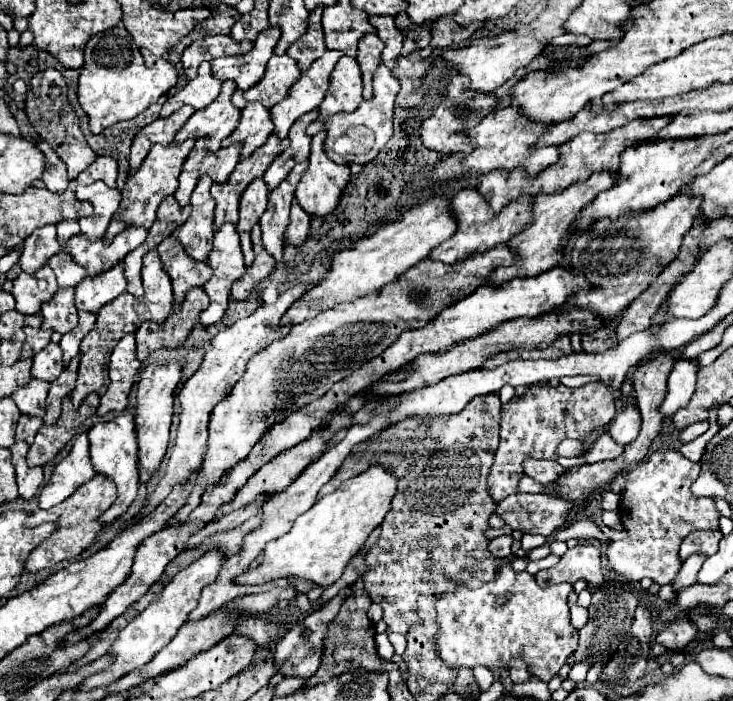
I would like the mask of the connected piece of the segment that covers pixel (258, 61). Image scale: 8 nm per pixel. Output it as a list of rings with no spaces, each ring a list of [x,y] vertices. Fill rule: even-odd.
[[[269,26],[257,36],[257,40],[253,42],[253,50],[249,50],[247,54],[211,60],[213,74],[221,80],[235,80],[237,88],[241,90],[251,88],[263,78],[265,66],[273,56],[275,44],[279,42],[279,34],[281,34],[279,26]]]

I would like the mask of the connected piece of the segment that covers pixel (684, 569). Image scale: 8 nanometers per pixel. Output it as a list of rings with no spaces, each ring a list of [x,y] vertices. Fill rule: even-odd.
[[[693,554],[691,558],[687,558],[687,560],[683,562],[679,574],[675,576],[673,584],[671,584],[673,590],[679,592],[679,590],[691,586],[691,584],[695,582],[695,576],[697,576],[697,572],[699,572],[699,568],[701,568],[703,562],[705,562],[705,556],[703,556],[703,554]]]

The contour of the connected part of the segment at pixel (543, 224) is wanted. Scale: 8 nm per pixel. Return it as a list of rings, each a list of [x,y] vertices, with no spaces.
[[[595,172],[591,174],[585,182],[577,182],[577,184],[571,184],[569,188],[565,188],[563,192],[559,194],[537,194],[533,198],[533,222],[529,226],[525,226],[525,230],[521,230],[519,234],[515,234],[507,246],[511,248],[515,260],[511,266],[499,266],[495,268],[489,278],[485,278],[485,284],[489,286],[501,286],[513,278],[529,278],[529,276],[537,276],[541,272],[547,272],[551,270],[559,258],[561,258],[561,238],[565,236],[565,232],[569,230],[571,222],[575,220],[577,212],[587,206],[601,190],[607,190],[615,184],[615,174],[613,172]]]

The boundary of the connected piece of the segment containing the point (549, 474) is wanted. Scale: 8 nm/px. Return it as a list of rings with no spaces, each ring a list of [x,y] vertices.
[[[529,458],[523,462],[523,474],[531,476],[533,480],[537,482],[555,482],[559,474],[563,474],[565,468],[559,466],[557,462],[553,460],[535,460],[535,458]]]

